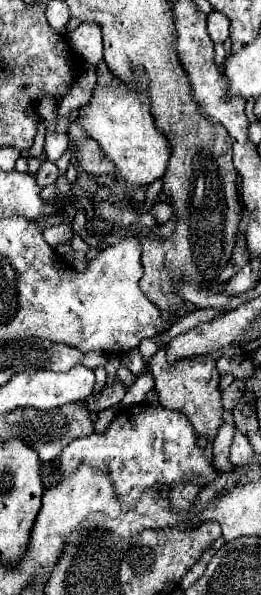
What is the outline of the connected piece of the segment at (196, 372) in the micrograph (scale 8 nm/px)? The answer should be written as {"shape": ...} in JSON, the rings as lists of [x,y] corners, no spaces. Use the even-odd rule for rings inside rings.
{"shape":[[[162,345],[154,353],[154,357],[150,357],[148,371],[154,375],[156,391],[160,393],[160,403],[166,409],[182,411],[188,417],[188,421],[194,425],[196,435],[204,435],[208,441],[214,441],[216,431],[224,421],[222,421],[222,403],[220,403],[220,389],[218,389],[220,373],[216,371],[216,361],[212,359],[212,355],[190,357],[176,363],[168,363],[166,345]],[[204,377],[212,377],[212,379],[204,379]]]}

